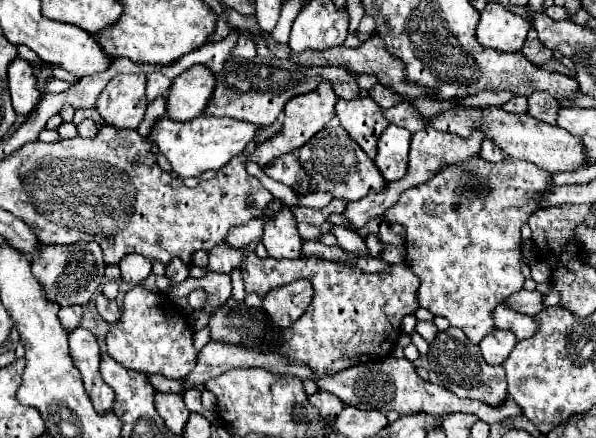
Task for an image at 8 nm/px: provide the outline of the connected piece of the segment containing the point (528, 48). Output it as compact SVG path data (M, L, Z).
M533 29L529 31L529 35L527 35L527 43L523 43L521 53L527 55L527 59L531 59L531 63L535 63L537 67L541 67L543 63L547 63L547 61L553 59L553 51L547 49L547 47L543 47L543 45L539 43L537 33L535 33Z

